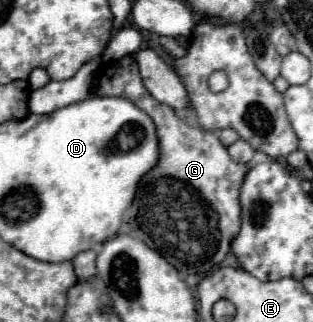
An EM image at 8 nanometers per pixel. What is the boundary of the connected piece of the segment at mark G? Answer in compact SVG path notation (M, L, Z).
M121 57L117 61L103 63L93 79L93 93L99 97L121 97L143 109L155 123L157 139L159 139L159 161L157 165L143 175L139 181L137 195L133 205L127 209L125 219L131 225L131 235L141 239L147 247L161 253L175 269L183 275L189 273L209 273L219 267L219 263L229 253L231 239L239 233L241 227L241 207L239 207L239 183L243 183L243 175L247 173L247 165L235 163L227 147L219 141L219 137L211 131L201 131L183 121L173 107L155 101L149 91L143 87L137 61L133 57Z

